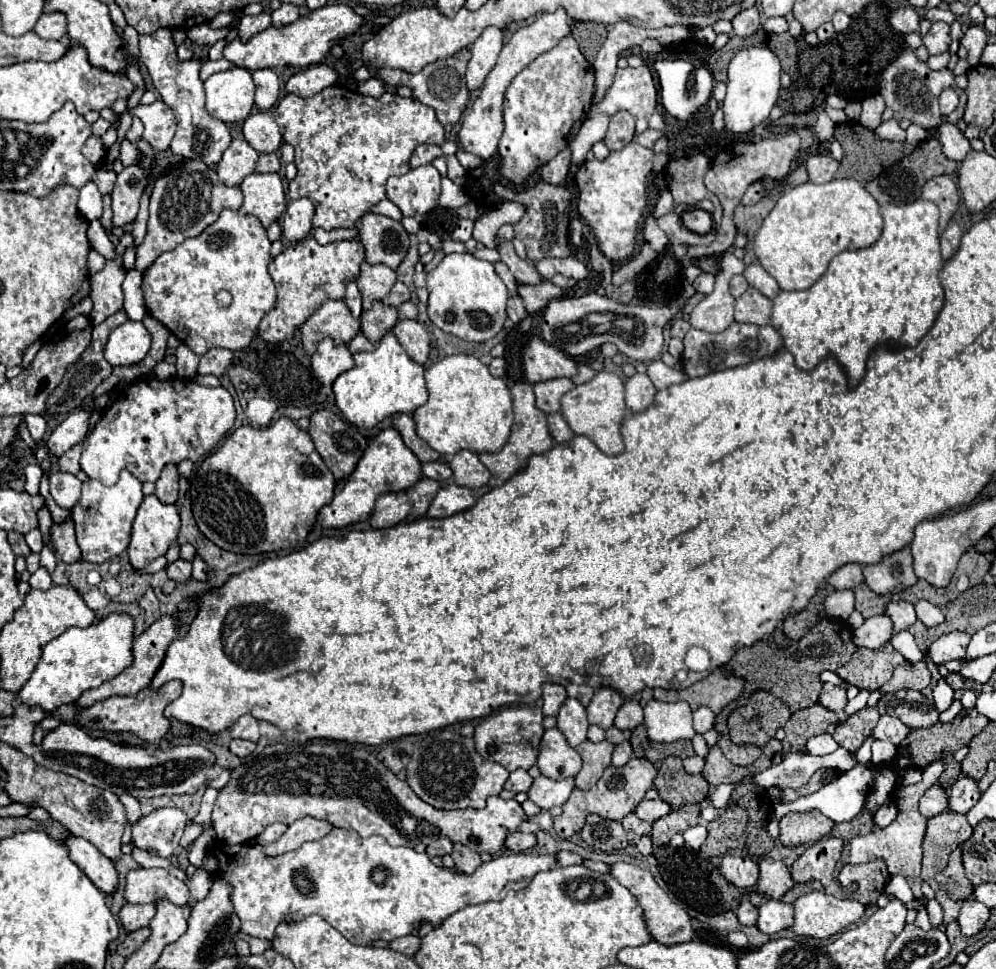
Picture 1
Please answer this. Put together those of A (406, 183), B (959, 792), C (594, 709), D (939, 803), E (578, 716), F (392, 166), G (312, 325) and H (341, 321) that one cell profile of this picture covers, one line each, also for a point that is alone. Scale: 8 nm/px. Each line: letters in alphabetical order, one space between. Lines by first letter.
A
B
C
D
E
F
G H

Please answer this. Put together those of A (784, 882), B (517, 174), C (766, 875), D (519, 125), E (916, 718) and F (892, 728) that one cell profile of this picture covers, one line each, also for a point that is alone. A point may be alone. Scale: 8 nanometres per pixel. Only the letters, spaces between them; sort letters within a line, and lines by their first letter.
A C
B D
E
F

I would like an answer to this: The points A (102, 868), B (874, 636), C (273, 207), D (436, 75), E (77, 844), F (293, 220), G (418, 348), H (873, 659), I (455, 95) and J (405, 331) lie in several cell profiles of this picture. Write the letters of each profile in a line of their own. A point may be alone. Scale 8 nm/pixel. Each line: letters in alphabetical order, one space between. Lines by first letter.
A E
B
C
D I
F
G J
H

